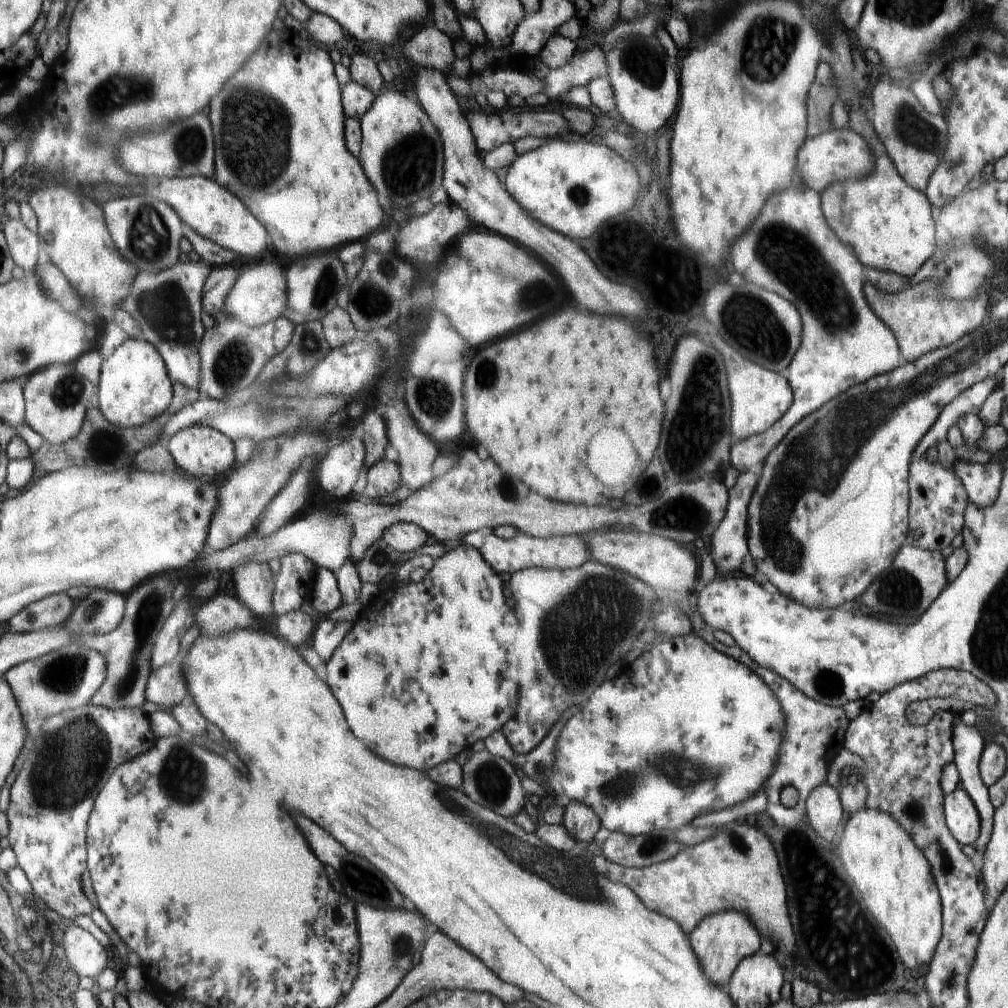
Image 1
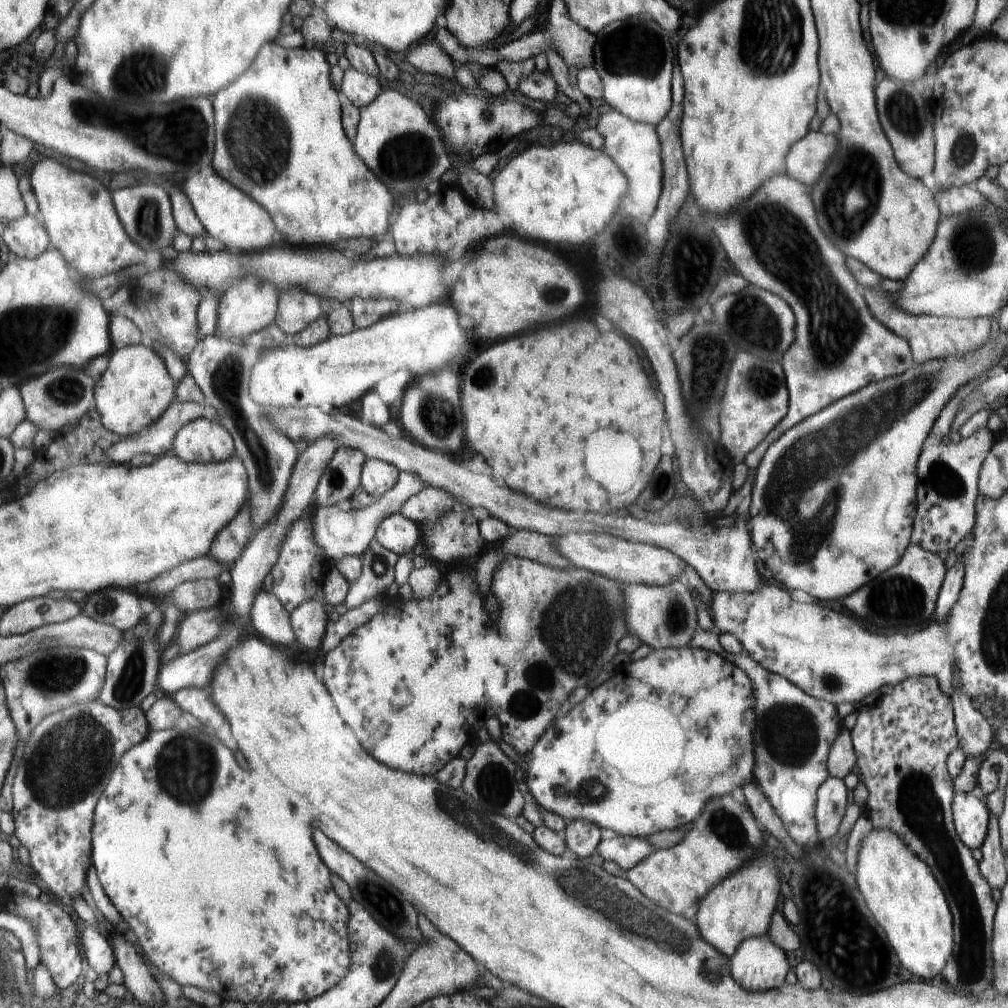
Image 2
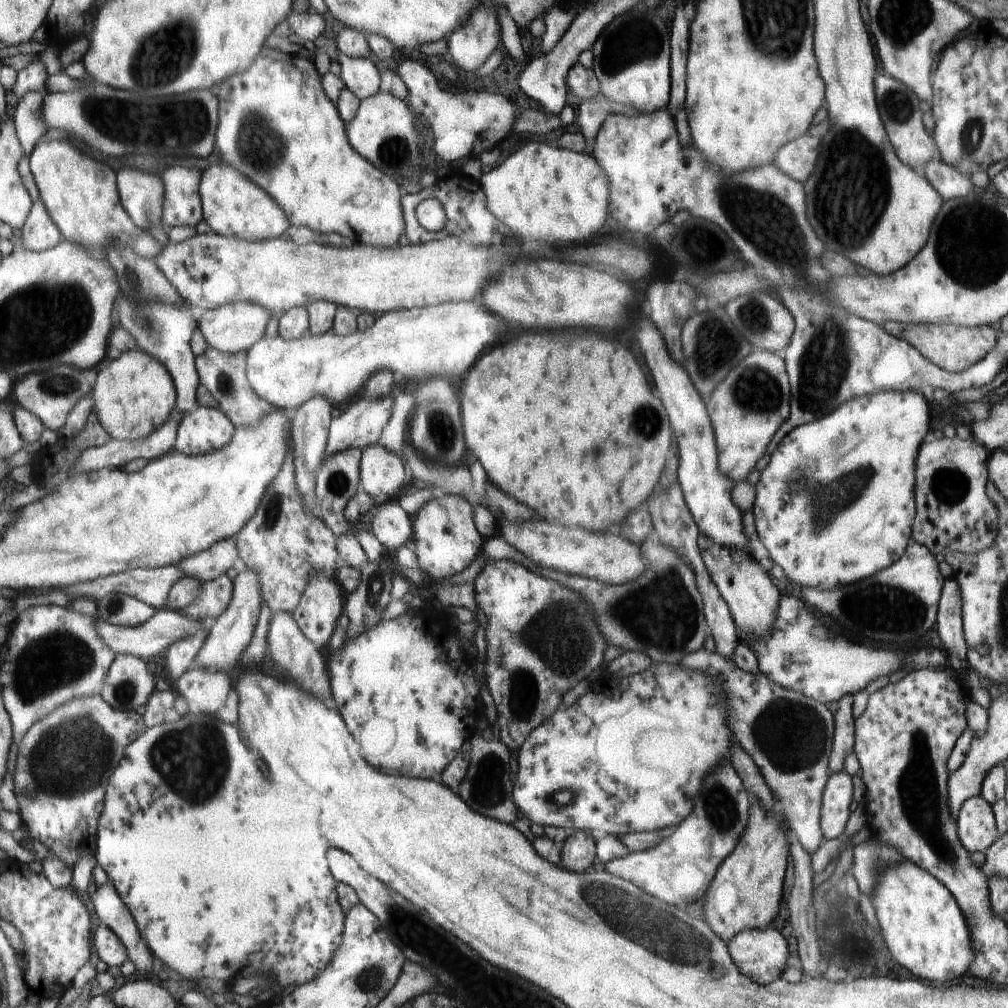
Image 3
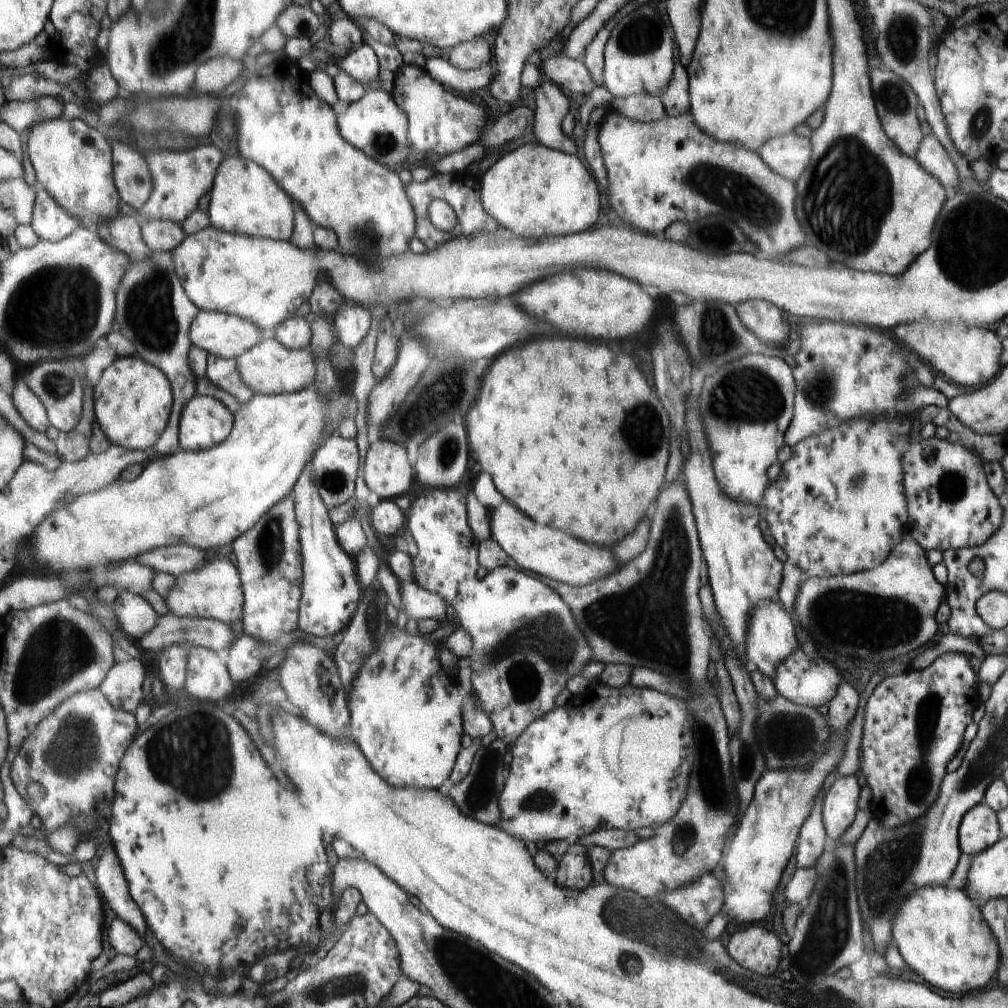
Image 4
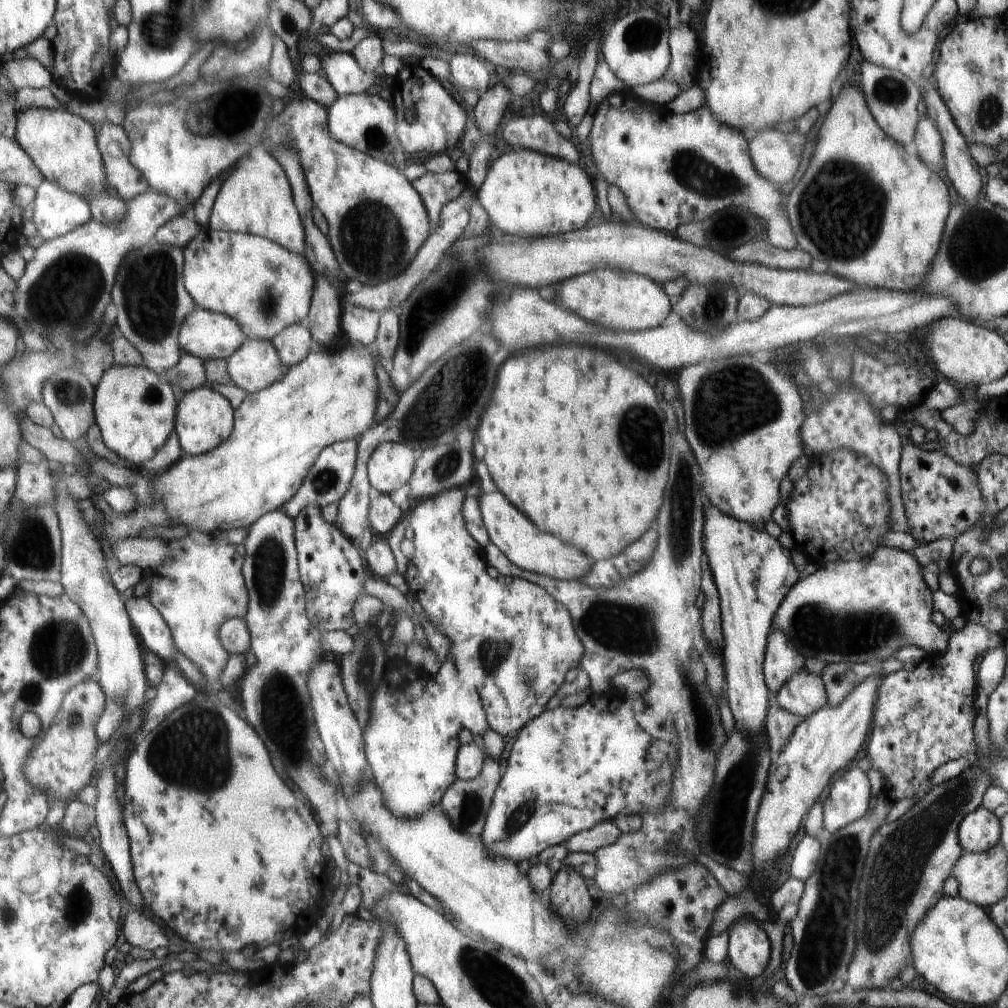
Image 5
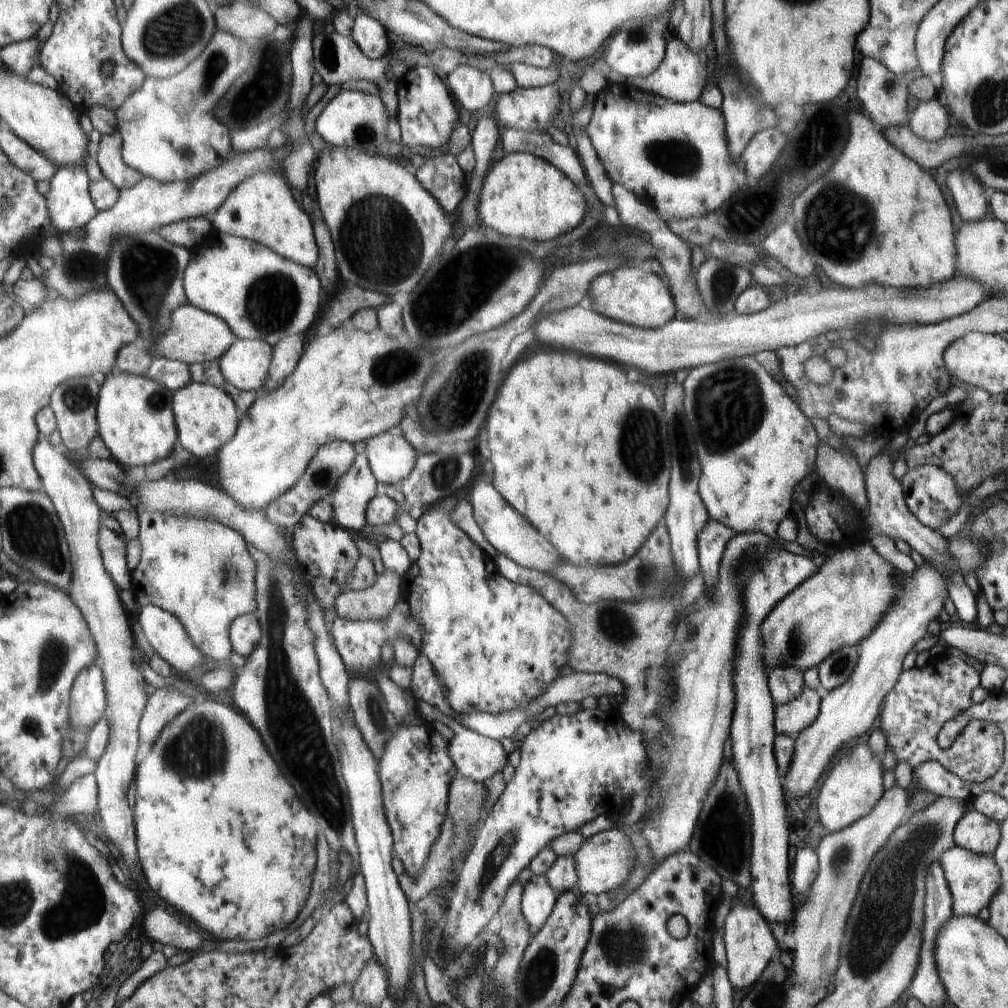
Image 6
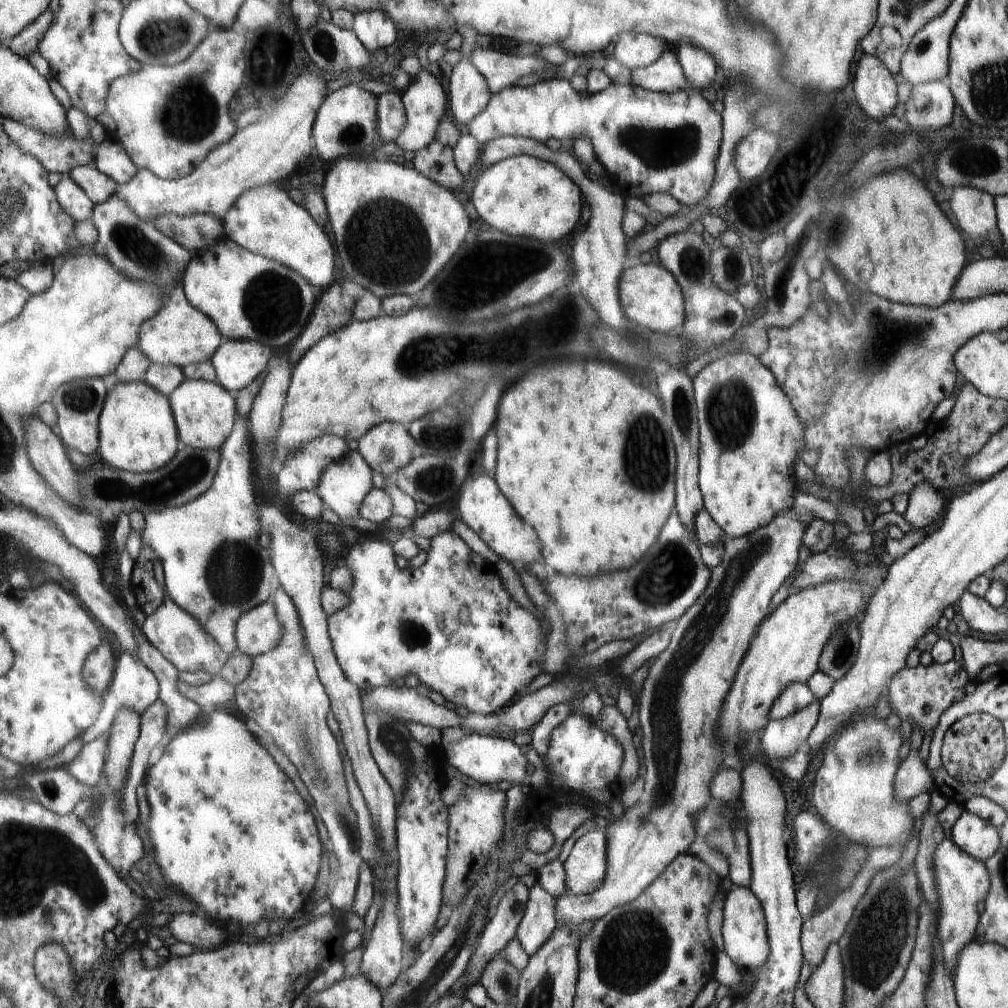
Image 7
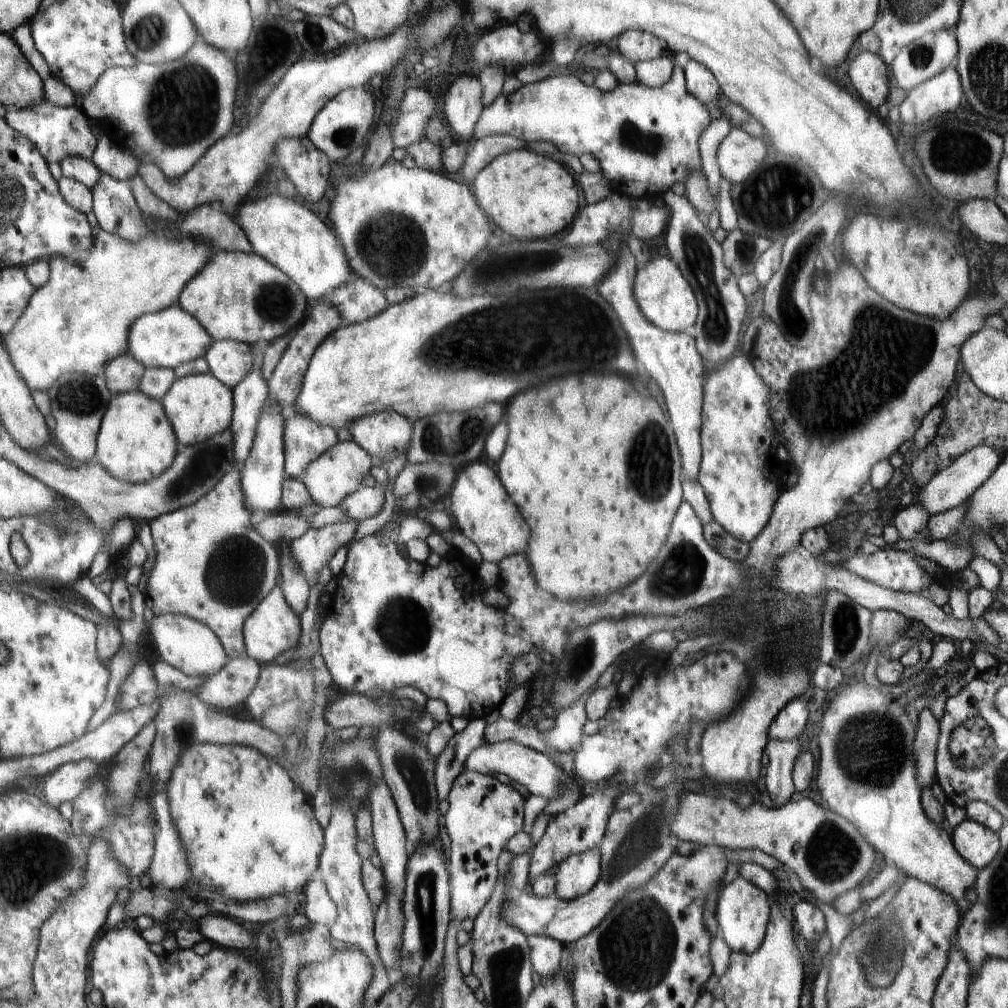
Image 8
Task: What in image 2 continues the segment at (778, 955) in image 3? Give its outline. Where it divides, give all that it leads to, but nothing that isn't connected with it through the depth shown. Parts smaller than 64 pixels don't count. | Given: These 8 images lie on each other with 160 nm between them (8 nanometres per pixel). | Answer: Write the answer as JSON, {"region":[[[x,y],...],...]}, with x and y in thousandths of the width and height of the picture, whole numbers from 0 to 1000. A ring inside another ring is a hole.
{"region":[[[763,929],[740,932],[724,951],[726,952],[726,967],[729,972],[736,977],[736,980],[744,982],[744,984],[760,984],[774,980],[784,962],[780,946],[772,938],[768,938]]]}

